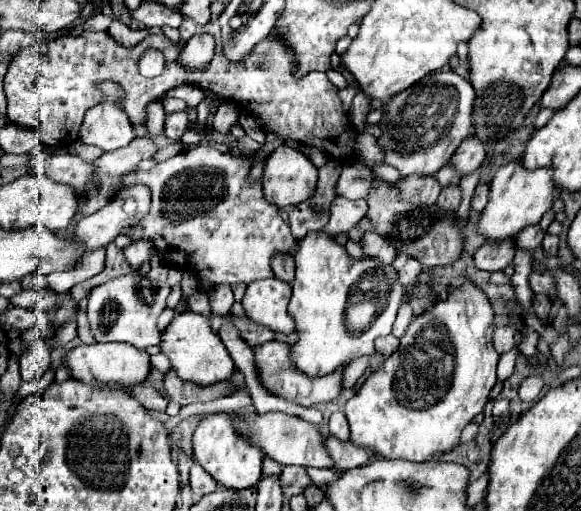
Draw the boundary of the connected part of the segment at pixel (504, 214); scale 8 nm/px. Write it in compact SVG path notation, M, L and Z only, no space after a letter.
M521 160L507 162L501 166L491 182L489 190L489 202L481 212L481 218L477 222L477 232L489 240L489 242L503 242L507 238L515 238L523 228L539 224L541 216L551 210L553 206L553 170L541 168L541 170L525 170Z

